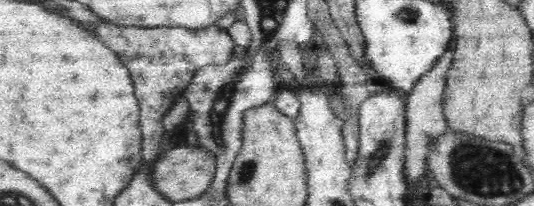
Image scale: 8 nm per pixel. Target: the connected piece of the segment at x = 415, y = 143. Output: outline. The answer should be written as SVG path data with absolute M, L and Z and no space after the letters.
M454 33L450 50L439 58L435 68L423 74L419 82L409 96L405 98L406 111L406 148L405 148L405 179L409 183L419 183L425 178L426 168L426 148L428 144L443 131L448 130L448 122L443 110L444 92L446 89L446 78L448 66L451 64L452 52L455 51Z

